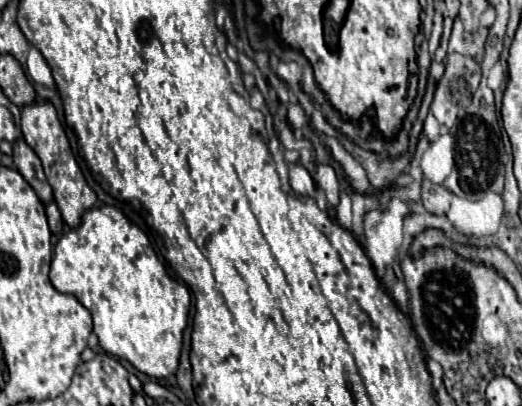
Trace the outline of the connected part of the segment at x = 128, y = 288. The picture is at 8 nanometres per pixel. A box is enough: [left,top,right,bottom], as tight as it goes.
[51,206,191,378]

